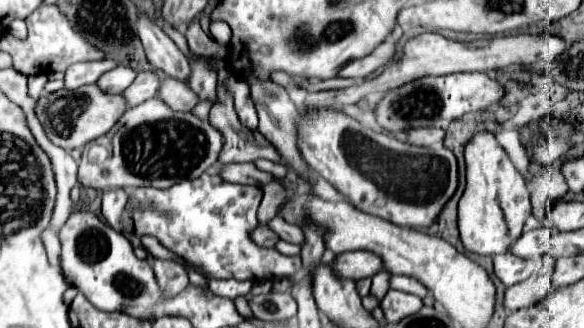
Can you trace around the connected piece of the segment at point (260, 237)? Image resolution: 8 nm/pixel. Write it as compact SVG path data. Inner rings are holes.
M259 225L259 227L251 233L251 237L253 237L253 241L255 241L257 245L261 245L261 247L275 247L275 243L279 241L277 233L273 233L267 225L265 225L265 227Z

